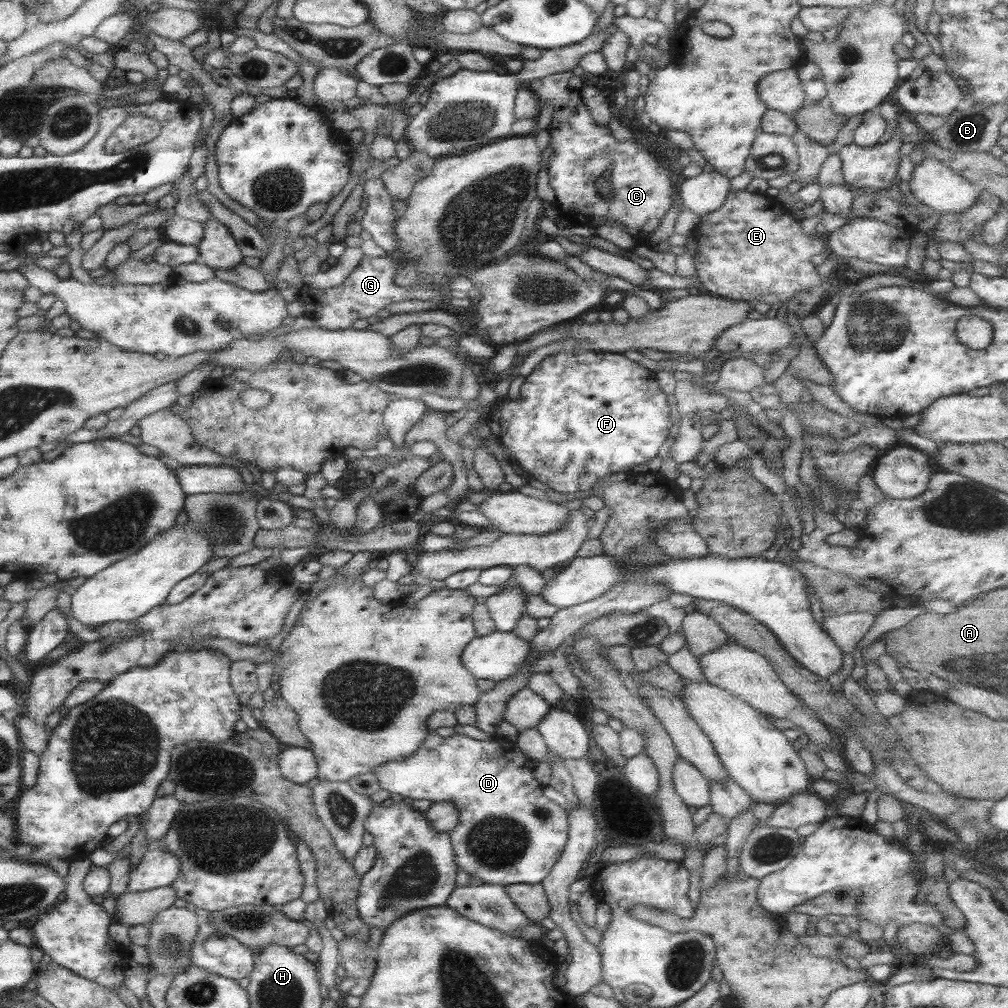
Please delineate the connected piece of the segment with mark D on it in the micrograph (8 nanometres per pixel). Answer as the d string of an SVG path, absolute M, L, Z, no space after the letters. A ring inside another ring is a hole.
M429 732L427 738L410 756L388 761L373 768L384 789L396 799L413 798L433 803L446 801L459 808L459 821L451 830L451 843L458 869L479 878L486 884L538 884L558 862L568 840L567 810L542 794L543 785L532 775L534 764L521 752L515 742L502 737L478 741L462 734L442 738Z

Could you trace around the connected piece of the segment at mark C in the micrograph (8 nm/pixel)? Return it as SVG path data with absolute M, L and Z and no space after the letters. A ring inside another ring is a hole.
M572 71L557 72L544 78L533 80L528 87L538 98L540 110L545 104L552 106L552 122L548 133L550 147L554 151L550 161L546 164L550 178L549 183L556 194L555 202L560 216L566 218L573 226L590 226L597 228L607 220L614 220L618 224L626 226L626 230L636 239L636 247L644 244L646 238L650 238L651 232L660 224L664 215L674 203L674 193L670 176L672 173L660 163L648 148L635 140L627 142L617 141L608 126L600 126L592 120L588 108L584 106L580 91L574 90L568 85L568 80L573 76ZM606 170L613 172L606 186L600 186L602 175Z

